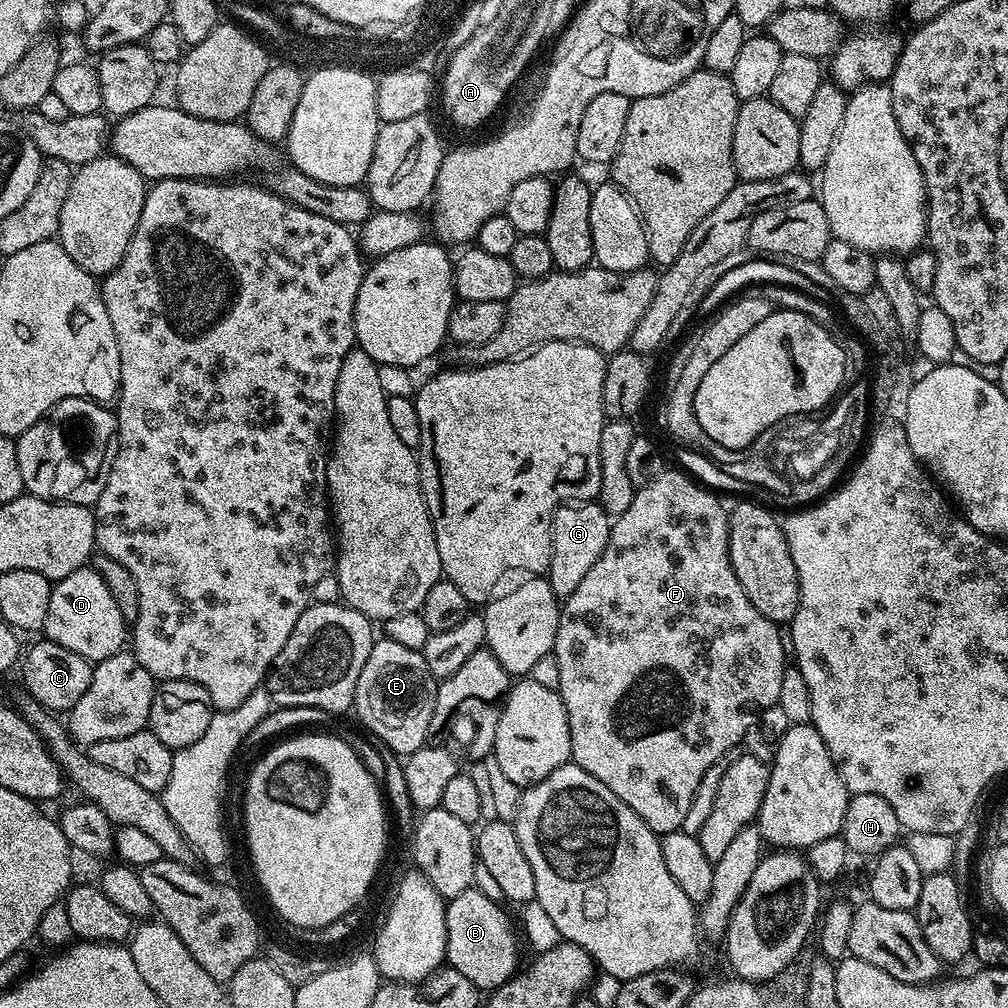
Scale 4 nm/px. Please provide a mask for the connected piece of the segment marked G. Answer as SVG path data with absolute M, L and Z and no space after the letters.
M569 502L557 508L552 515L552 553L546 573L557 600L568 600L570 594L578 590L590 566L602 558L602 550L606 550L611 529L612 520L598 502Z

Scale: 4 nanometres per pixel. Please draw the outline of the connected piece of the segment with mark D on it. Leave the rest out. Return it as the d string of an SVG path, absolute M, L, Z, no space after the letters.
M91 566L74 570L74 574L53 583L50 610L46 610L42 632L58 646L90 662L110 658L118 654L126 644L126 625L122 610L118 610L110 590L106 590L106 582L102 582L102 578Z

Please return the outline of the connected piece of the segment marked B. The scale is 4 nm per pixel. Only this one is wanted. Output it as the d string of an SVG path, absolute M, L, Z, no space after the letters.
M474 887L466 889L446 904L447 967L458 970L458 974L463 974L465 978L470 978L470 982L474 982L474 986L481 990L502 986L517 975L521 967L522 940L513 917L512 920L508 917L504 907L503 903L491 901Z

